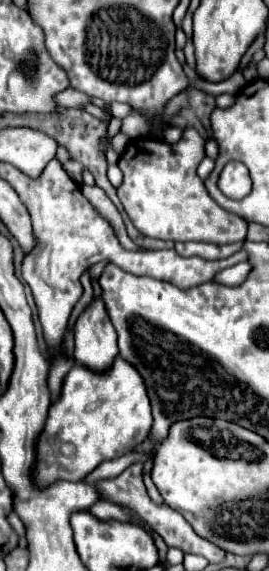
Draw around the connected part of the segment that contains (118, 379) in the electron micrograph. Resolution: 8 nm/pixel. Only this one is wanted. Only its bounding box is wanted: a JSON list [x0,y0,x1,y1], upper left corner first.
[37,355,153,485]

